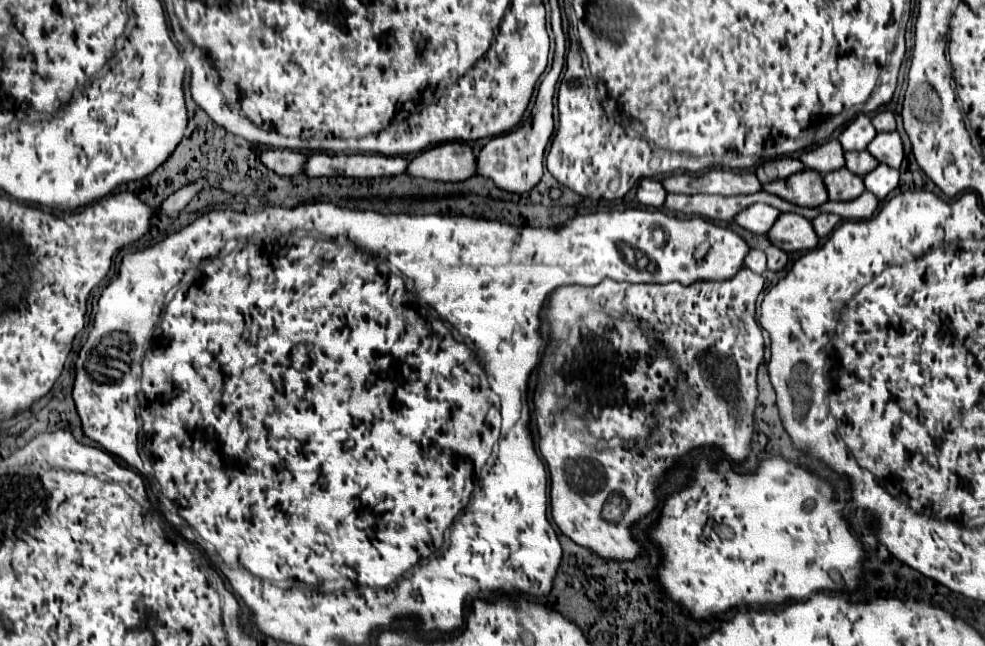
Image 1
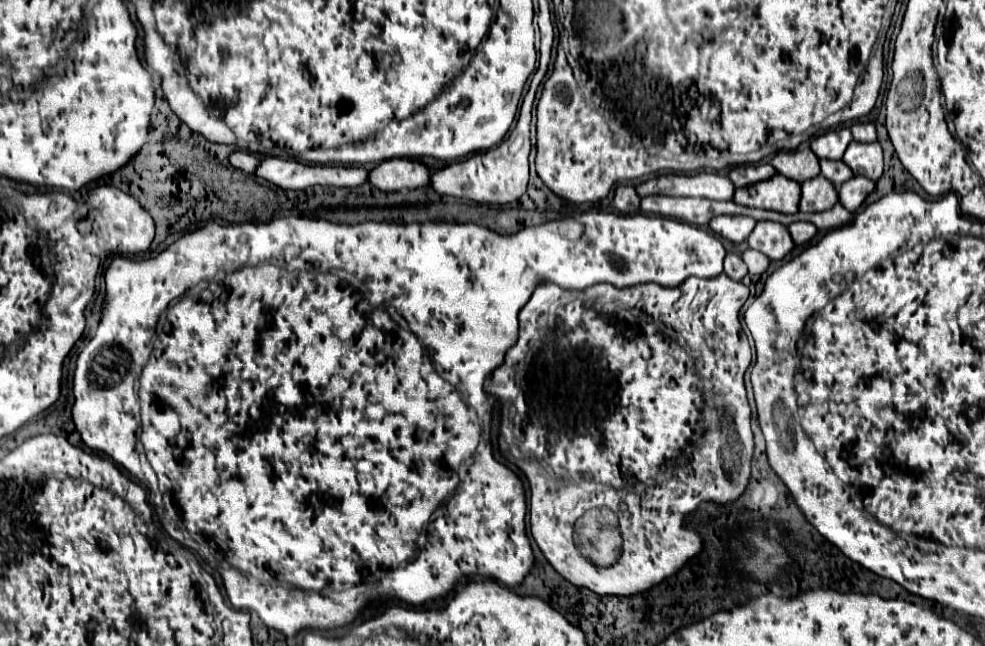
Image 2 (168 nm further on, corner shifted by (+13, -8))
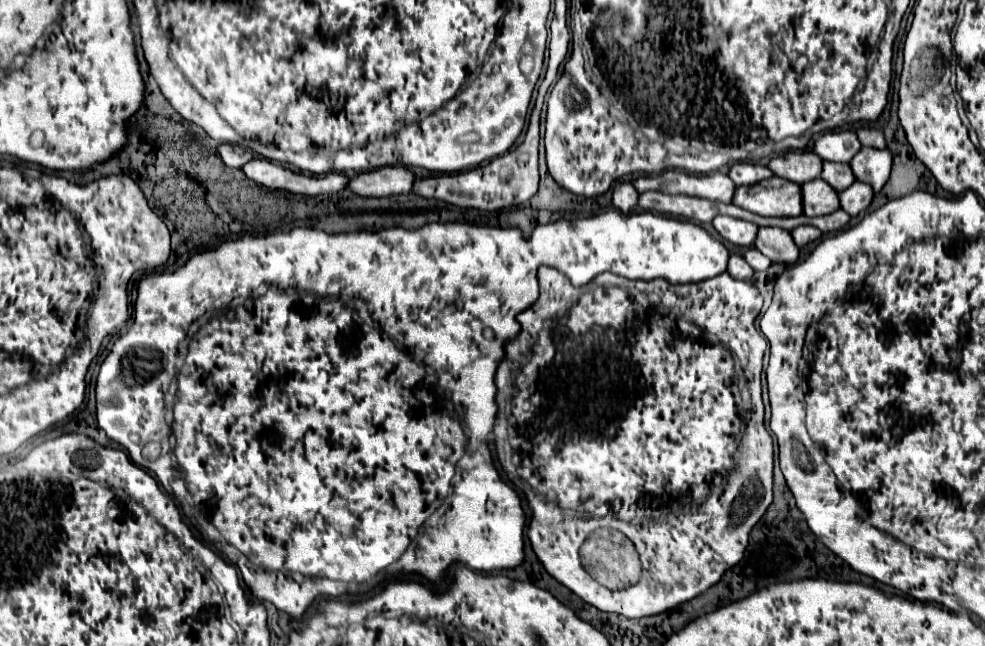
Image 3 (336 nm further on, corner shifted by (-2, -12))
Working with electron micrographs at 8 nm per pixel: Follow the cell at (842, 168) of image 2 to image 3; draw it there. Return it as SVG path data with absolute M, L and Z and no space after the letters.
M824 162L822 168L822 178L836 188L836 192L842 192L844 188L848 188L856 178L852 176L852 168L850 164L838 164L838 162Z

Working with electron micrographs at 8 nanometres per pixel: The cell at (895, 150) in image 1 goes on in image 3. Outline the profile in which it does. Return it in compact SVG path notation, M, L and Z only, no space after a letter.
M862 148L850 162L852 172L856 180L866 182L874 188L874 192L880 192L882 186L890 178L892 170L892 152L888 148L878 150L878 148Z

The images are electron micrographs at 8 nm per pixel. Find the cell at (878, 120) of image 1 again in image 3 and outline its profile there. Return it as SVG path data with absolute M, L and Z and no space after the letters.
M860 128L856 134L858 134L858 140L862 142L862 146L872 146L872 148L886 148L884 134L882 134L880 130L874 130L874 128Z

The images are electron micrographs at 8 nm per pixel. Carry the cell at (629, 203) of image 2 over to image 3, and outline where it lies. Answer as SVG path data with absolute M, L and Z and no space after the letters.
M618 184L614 188L614 196L612 196L612 202L616 208L620 208L624 214L632 212L636 206L638 206L638 190L632 186L632 184Z

